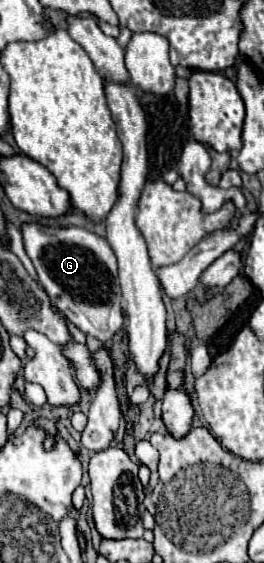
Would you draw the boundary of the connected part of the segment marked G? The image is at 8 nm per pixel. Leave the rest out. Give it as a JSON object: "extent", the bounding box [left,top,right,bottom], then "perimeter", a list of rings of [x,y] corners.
{"extent":[22,223,124,343],"perimeter":[[[26,223],[22,227],[24,247],[32,259],[40,283],[50,301],[76,325],[82,333],[92,335],[100,343],[110,343],[124,325],[122,291],[116,271],[116,255],[104,237],[80,227],[42,227]]]}

